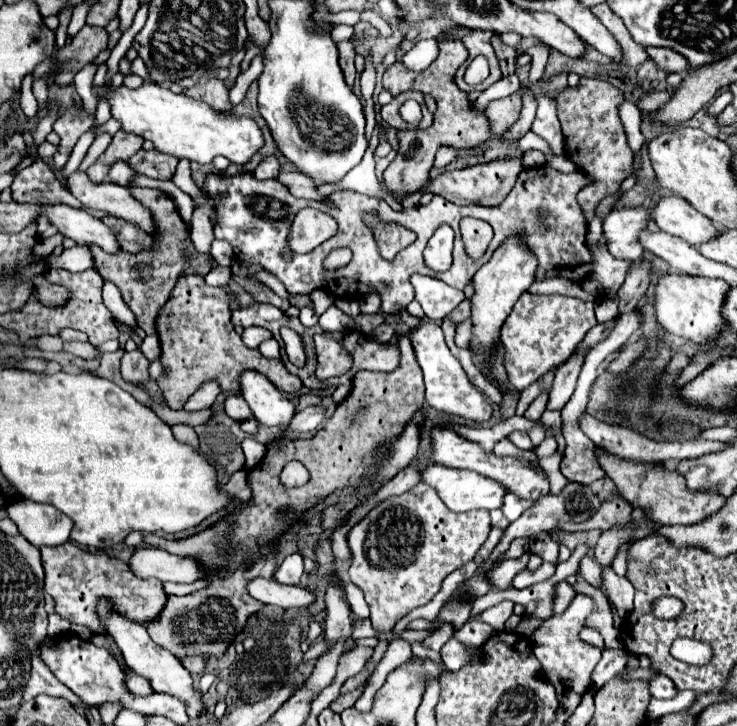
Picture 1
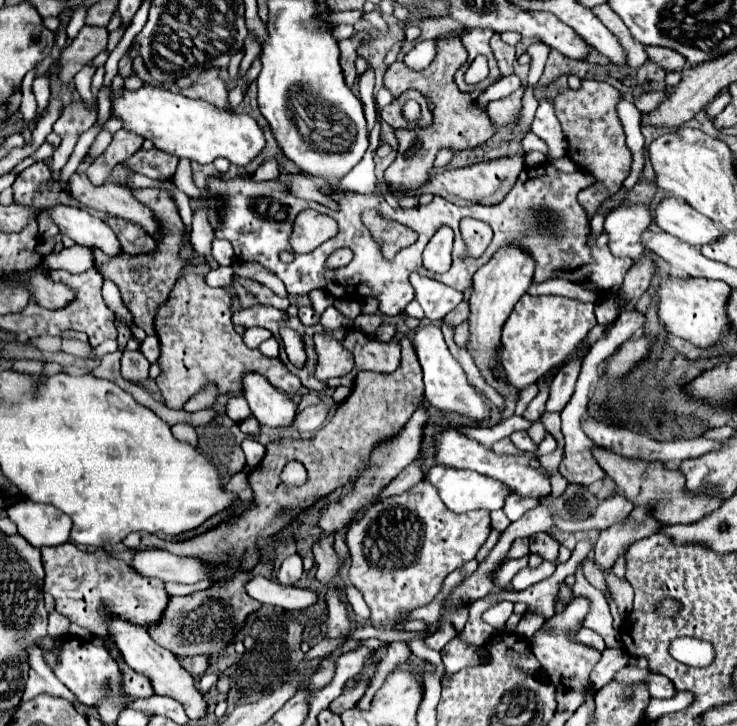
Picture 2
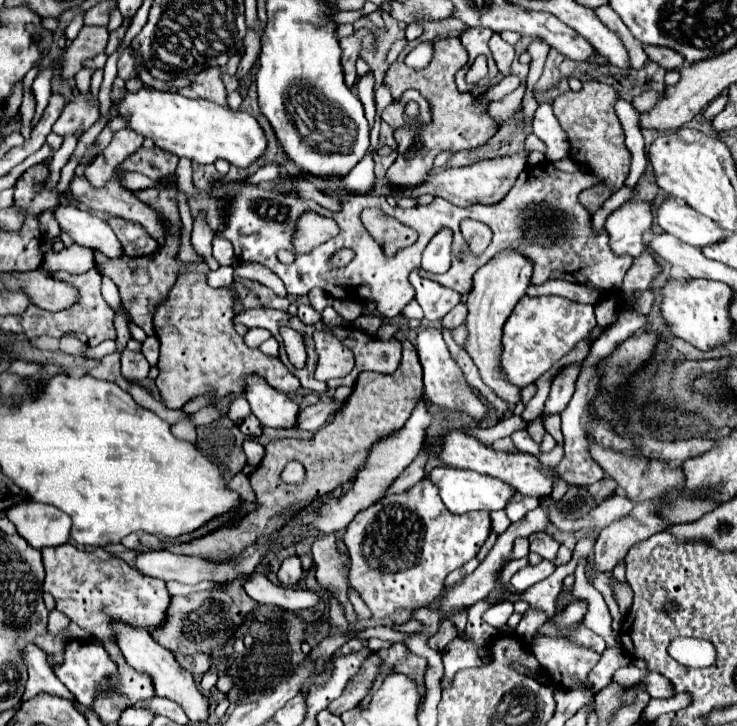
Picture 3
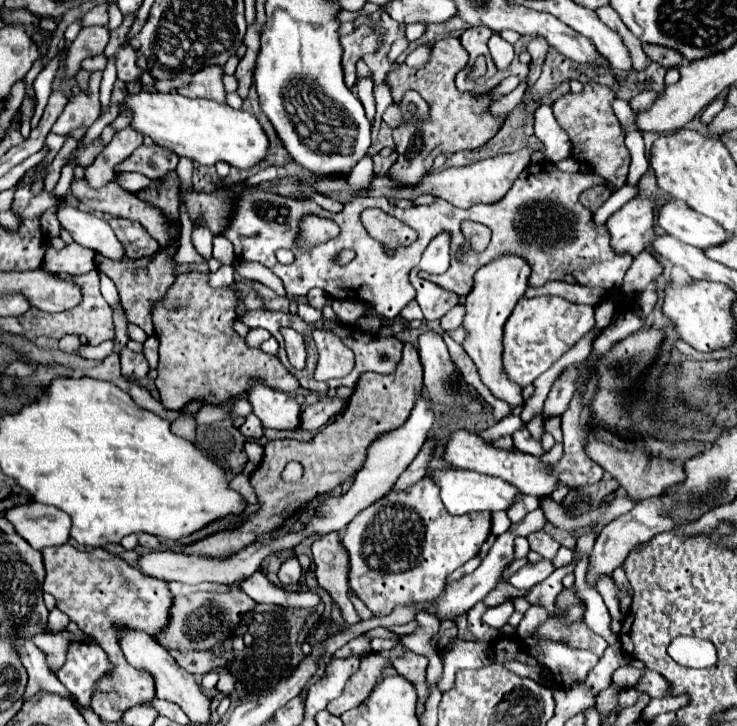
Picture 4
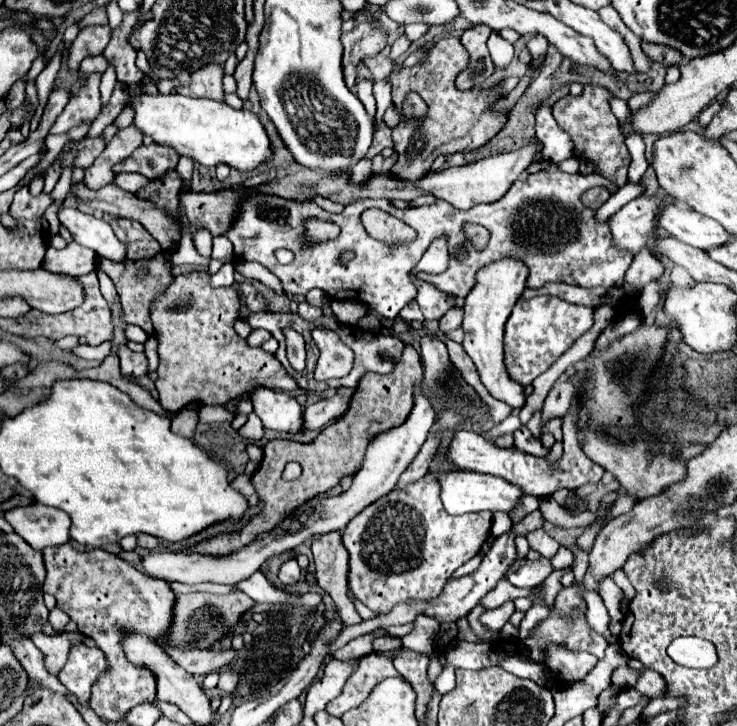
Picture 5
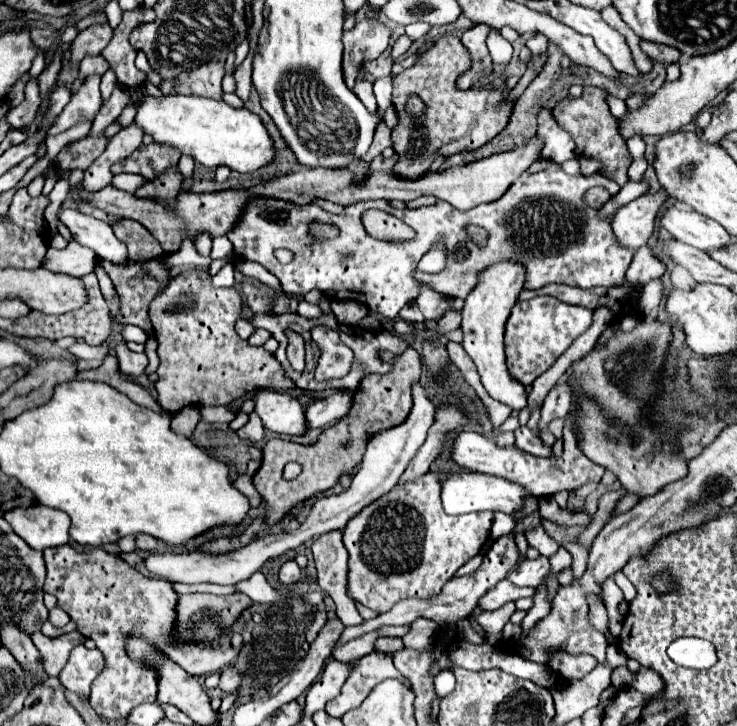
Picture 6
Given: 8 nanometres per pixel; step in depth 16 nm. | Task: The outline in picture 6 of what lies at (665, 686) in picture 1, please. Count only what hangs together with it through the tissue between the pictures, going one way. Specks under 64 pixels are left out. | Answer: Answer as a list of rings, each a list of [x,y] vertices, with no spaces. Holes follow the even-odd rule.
[[[644,666],[638,668],[634,682],[632,682],[632,688],[636,688],[642,694],[652,694],[652,696],[656,696],[662,690],[662,686],[664,686],[662,678],[656,676],[656,672],[652,672],[650,668],[644,668]]]

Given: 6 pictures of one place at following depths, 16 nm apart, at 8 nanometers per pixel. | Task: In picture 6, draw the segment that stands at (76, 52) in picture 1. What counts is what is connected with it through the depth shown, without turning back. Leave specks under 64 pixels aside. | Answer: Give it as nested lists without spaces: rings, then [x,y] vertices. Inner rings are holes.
[[[94,24],[90,28],[86,28],[84,32],[80,32],[76,36],[76,40],[72,42],[72,64],[80,64],[80,60],[84,56],[90,56],[90,54],[100,54],[106,44],[110,42],[112,38],[112,28],[110,24]]]

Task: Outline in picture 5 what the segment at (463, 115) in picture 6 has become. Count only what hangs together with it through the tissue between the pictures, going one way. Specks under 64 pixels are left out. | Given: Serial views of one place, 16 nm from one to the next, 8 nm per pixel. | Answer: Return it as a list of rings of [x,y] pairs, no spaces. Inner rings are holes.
[[[444,36],[428,50],[422,64],[404,68],[402,72],[392,72],[392,102],[402,108],[406,94],[416,92],[428,104],[426,118],[406,118],[392,130],[394,150],[398,152],[398,162],[392,172],[404,176],[404,180],[418,180],[424,176],[438,154],[456,154],[464,150],[476,150],[492,140],[506,124],[508,112],[496,112],[494,104],[502,98],[496,88],[490,90],[468,90],[460,92],[456,88],[456,76],[470,64],[468,50],[456,40],[456,36]]]

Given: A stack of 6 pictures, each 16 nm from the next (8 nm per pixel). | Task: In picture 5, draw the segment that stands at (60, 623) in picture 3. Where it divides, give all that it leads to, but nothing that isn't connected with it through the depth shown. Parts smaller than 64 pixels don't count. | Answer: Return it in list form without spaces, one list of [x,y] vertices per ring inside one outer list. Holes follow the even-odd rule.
[[[54,608],[52,612],[50,612],[50,624],[56,628],[56,630],[60,630],[60,628],[64,628],[68,622],[70,622],[70,618],[60,610],[60,608]]]

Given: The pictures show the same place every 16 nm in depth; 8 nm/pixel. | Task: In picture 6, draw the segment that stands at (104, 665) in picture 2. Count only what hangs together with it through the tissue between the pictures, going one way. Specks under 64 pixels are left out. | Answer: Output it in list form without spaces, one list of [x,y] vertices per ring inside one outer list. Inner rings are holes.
[[[80,644],[72,650],[68,664],[64,666],[64,670],[60,672],[58,678],[64,688],[68,688],[80,696],[88,696],[90,684],[102,672],[102,668],[104,668],[102,652],[96,648],[88,650],[84,644]]]

